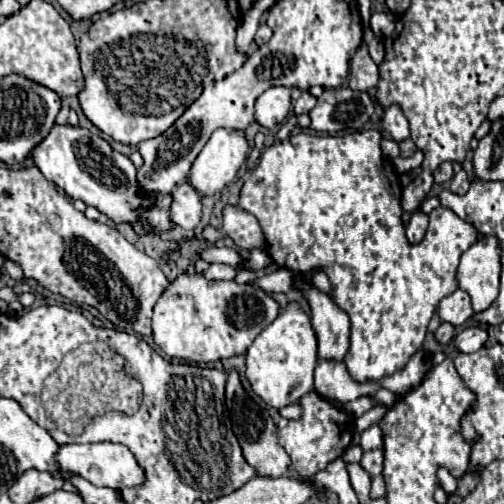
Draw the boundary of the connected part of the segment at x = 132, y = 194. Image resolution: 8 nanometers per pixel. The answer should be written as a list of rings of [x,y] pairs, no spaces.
[[[55,125],[41,145],[35,147],[33,161],[39,171],[53,181],[59,189],[65,191],[71,199],[81,199],[83,203],[97,207],[115,223],[137,223],[143,221],[145,229],[151,233],[165,233],[175,227],[171,221],[171,195],[159,193],[141,193],[137,181],[137,167],[129,157],[113,151],[107,141],[91,133],[89,129]]]

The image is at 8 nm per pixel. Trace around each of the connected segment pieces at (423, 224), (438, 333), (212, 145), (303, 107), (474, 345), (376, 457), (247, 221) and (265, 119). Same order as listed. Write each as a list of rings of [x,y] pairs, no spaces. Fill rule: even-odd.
[[[415,211],[411,215],[411,221],[407,225],[407,239],[409,243],[419,243],[427,231],[427,223],[429,223],[429,217],[423,213],[423,211]]]
[[[441,323],[438,329],[434,332],[435,339],[441,345],[448,344],[454,337],[454,326],[449,323]]]
[[[217,129],[191,167],[191,185],[201,195],[215,195],[231,183],[247,159],[249,143],[243,131]]]
[[[307,91],[301,93],[301,97],[295,101],[295,115],[301,115],[301,113],[309,113],[313,107],[315,107],[315,97],[311,97]]]
[[[465,327],[459,335],[455,335],[455,347],[461,353],[475,353],[487,341],[487,331],[483,327]]]
[[[383,449],[365,451],[361,459],[361,467],[371,473],[371,477],[377,477],[383,471]]]
[[[225,205],[223,229],[243,251],[265,247],[265,237],[257,219],[251,213],[239,209],[237,205]]]
[[[271,87],[263,91],[255,103],[255,121],[265,129],[273,129],[283,123],[291,109],[291,89]]]

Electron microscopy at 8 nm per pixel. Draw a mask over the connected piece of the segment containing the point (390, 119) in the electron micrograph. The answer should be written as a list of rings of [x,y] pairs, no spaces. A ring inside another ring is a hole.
[[[393,105],[393,107],[389,107],[385,111],[385,115],[383,115],[383,127],[391,133],[391,137],[397,143],[409,139],[409,123],[407,123],[403,111],[397,105]]]

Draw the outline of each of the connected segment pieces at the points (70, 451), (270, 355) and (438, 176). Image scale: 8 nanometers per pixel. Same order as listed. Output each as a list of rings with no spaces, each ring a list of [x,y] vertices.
[[[93,443],[93,445],[61,445],[59,453],[55,455],[55,463],[63,471],[77,473],[85,477],[87,481],[99,485],[99,487],[111,487],[111,489],[125,489],[145,483],[145,473],[139,467],[135,455],[129,451],[129,447],[121,443]]]
[[[289,303],[287,309],[251,343],[245,353],[245,377],[251,389],[271,407],[281,409],[293,405],[313,389],[313,371],[317,365],[317,337],[311,327],[309,315],[297,305]]]
[[[449,161],[441,163],[441,165],[435,169],[433,177],[435,177],[435,183],[447,183],[447,181],[451,181],[451,177],[453,177],[453,165],[451,165]]]

